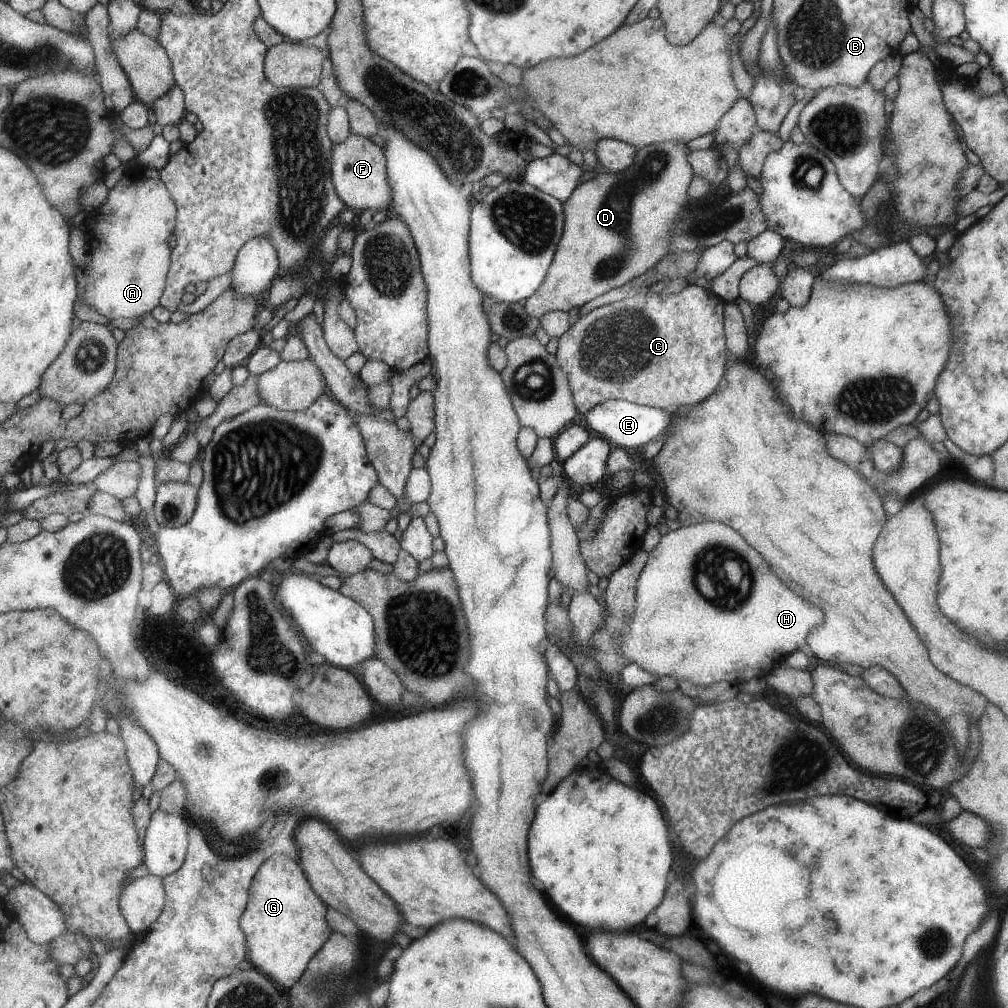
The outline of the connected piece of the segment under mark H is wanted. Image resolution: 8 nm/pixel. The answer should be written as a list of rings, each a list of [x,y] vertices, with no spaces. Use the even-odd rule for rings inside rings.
[[[704,521],[698,524],[682,526],[676,530],[668,531],[667,534],[661,536],[658,545],[648,553],[648,560],[638,577],[638,586],[636,589],[636,606],[632,610],[632,616],[630,620],[626,622],[628,624],[628,632],[623,634],[622,644],[620,644],[620,650],[624,654],[624,658],[630,663],[640,664],[642,670],[646,668],[646,672],[654,674],[662,678],[662,676],[668,676],[668,678],[676,678],[677,683],[684,682],[684,680],[690,680],[692,684],[696,686],[710,686],[714,682],[720,682],[726,680],[734,685],[742,684],[754,676],[764,677],[768,675],[774,667],[779,666],[780,662],[792,654],[795,650],[807,644],[810,632],[813,628],[820,626],[824,621],[824,613],[820,608],[810,604],[807,598],[798,596],[794,590],[790,590],[780,578],[778,574],[774,574],[770,570],[770,566],[766,564],[766,560],[754,550],[748,546],[748,542],[736,532],[732,530],[730,526],[722,524],[722,522],[710,522]]]

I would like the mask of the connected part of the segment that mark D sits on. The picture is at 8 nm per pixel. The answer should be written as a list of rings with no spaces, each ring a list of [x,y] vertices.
[[[677,140],[651,144],[638,149],[637,158],[626,170],[618,174],[600,173],[580,184],[563,202],[565,231],[558,242],[545,283],[538,288],[538,292],[526,299],[526,314],[539,319],[548,312],[580,308],[597,296],[638,279],[638,276],[656,267],[670,252],[674,220],[678,220],[690,199],[687,190],[694,178],[693,165],[689,163],[690,152],[685,142]]]

